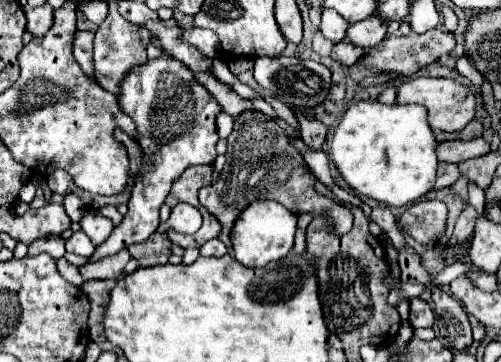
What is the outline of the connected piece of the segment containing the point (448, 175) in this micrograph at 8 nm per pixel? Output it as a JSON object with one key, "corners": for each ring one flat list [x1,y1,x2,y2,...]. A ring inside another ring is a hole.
{"corners":[[438,164,438,174,436,174,436,190,440,190,440,188,446,188,446,186,450,186,450,184,454,184,456,182,456,178,460,176,460,170,458,170,458,166,456,164]]}

